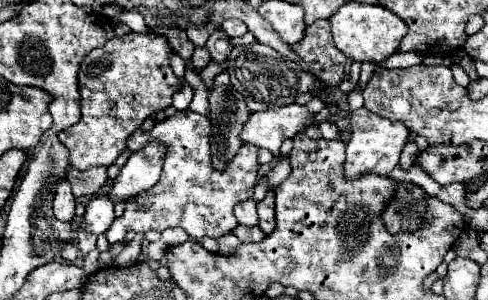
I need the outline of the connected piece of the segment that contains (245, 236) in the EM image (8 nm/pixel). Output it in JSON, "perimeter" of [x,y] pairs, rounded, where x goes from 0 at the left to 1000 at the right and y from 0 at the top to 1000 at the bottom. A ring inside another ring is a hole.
{"perimeter":[[[488,747],[480,767],[475,767],[475,780],[484,780],[496,807],[533,807],[545,780],[537,780],[537,767],[529,760],[529,753],[516,753],[516,760],[508,760],[508,753],[496,753],[496,747]]]}

